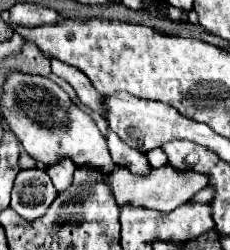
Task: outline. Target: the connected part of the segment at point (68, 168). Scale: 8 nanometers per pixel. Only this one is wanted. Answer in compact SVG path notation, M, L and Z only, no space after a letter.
M59 161L57 165L47 167L47 173L49 173L49 177L51 177L57 193L65 191L73 183L73 171L75 171L73 161Z

